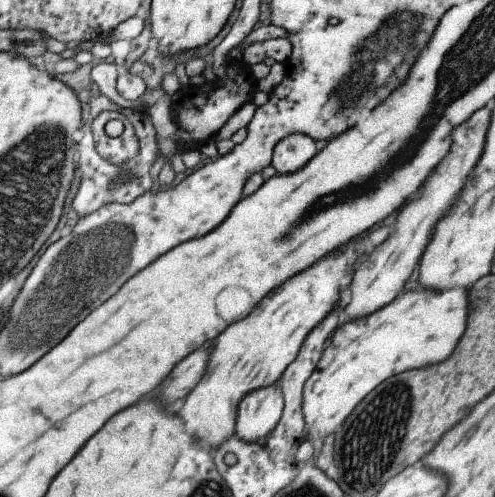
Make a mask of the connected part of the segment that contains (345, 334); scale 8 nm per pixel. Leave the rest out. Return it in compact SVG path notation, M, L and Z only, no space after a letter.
M417 286L401 292L391 304L338 326L302 388L305 440L322 441L333 434L371 388L389 376L445 360L466 327L467 292L463 288L441 292Z

